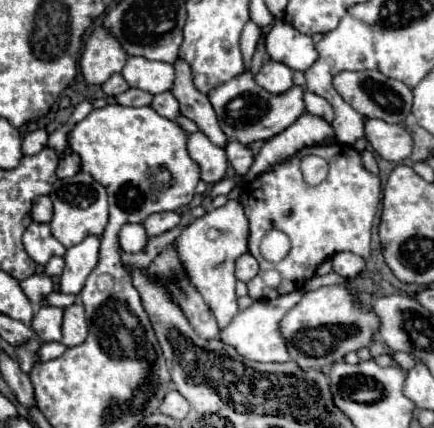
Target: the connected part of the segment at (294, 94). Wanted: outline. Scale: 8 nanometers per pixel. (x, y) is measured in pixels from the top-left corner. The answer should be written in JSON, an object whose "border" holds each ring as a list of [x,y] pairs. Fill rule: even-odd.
{"border":[[[248,22],[244,26],[242,38],[240,38],[240,48],[242,48],[246,70],[240,76],[226,82],[224,86],[218,86],[216,90],[212,90],[212,94],[208,94],[210,104],[212,104],[212,108],[218,116],[222,132],[228,136],[228,140],[236,140],[244,146],[250,144],[250,142],[268,140],[268,138],[280,134],[306,110],[300,86],[292,86],[284,94],[270,94],[254,82],[254,76],[252,76],[250,68],[252,68],[252,56],[256,52],[258,38],[260,38],[260,28],[254,22]]]}

